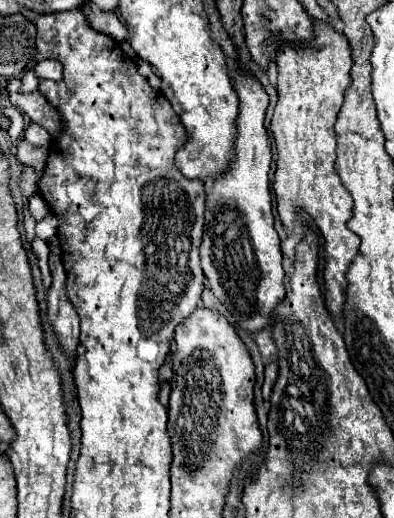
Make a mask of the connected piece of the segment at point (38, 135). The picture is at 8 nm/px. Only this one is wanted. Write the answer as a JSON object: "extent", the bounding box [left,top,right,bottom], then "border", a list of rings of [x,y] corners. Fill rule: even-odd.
{"extent":[22,123,50,147],"border":[[[30,123],[22,137],[24,137],[24,141],[28,141],[34,147],[48,147],[48,143],[50,143],[48,131],[44,127],[40,127],[38,123]]]}

